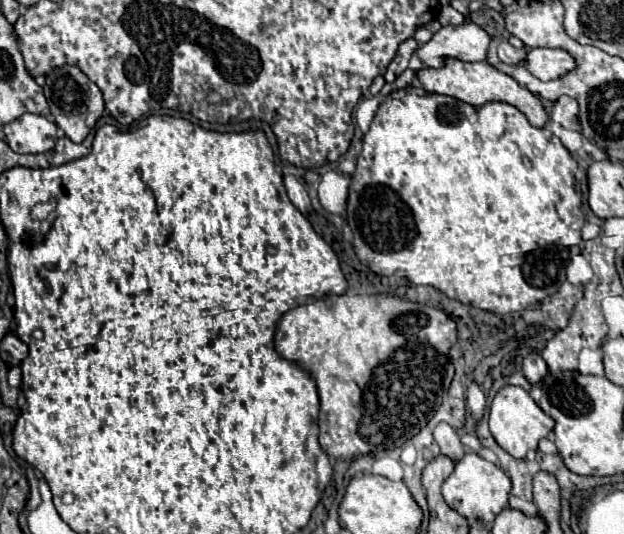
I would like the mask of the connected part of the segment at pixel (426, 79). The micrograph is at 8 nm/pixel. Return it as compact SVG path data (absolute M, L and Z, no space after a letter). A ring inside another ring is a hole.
M445 58L445 62L443 62L441 68L429 68L429 66L425 66L425 68L417 70L417 80L421 82L423 90L427 90L427 92L445 94L445 96L463 100L463 102L467 102L471 106L483 106L487 102L505 102L505 104L511 104L517 110L521 110L533 126L545 126L545 122L549 118L547 112L545 112L545 108L543 108L543 104L541 104L541 100L535 94L531 94L527 88L519 86L515 78L511 78L505 72L499 72L489 62L469 64L469 62L463 62L463 60L457 60L457 58Z

